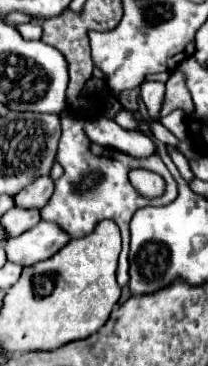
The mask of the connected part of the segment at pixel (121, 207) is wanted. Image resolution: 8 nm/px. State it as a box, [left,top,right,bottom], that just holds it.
[41,109,177,287]

